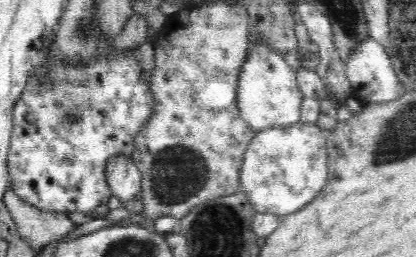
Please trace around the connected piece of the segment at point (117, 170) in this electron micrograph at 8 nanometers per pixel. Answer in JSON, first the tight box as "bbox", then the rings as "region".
{"bbox":[106,156,142,202],"region":[[[116,156],[107,162],[106,182],[121,202],[134,200],[134,195],[142,189],[142,173],[131,158]]]}

